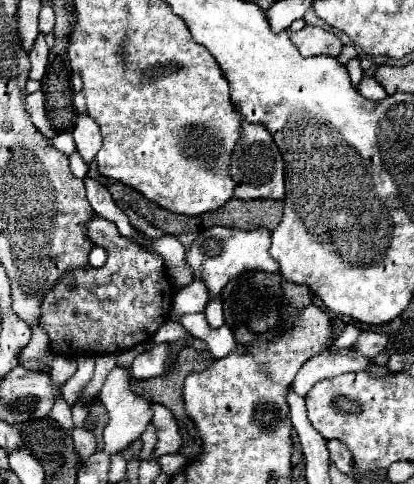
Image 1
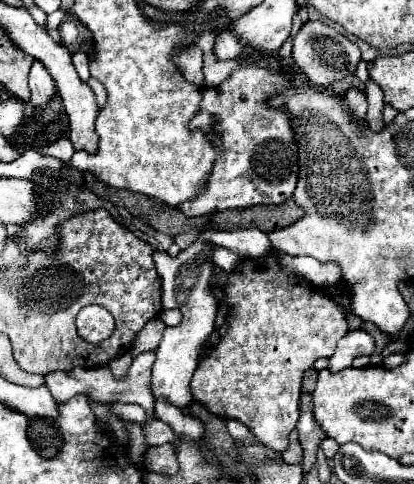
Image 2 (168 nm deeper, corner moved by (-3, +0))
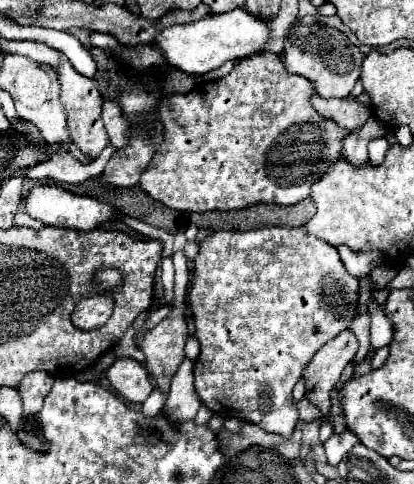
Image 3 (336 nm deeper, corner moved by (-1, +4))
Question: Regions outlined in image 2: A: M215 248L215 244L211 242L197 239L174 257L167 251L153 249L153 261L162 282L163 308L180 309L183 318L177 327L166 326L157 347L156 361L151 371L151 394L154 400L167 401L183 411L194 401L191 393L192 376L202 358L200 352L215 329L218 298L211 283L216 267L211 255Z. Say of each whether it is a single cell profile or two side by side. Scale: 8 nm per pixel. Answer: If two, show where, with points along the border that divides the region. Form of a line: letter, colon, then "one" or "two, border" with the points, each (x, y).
A: one

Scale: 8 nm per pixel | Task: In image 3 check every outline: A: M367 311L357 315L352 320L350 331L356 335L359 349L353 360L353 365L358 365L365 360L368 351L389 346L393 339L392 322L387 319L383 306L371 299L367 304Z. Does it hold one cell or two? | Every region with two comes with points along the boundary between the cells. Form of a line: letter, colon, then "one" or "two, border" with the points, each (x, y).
A: two, border (367, 310), (370, 317), (369, 345), (371, 347)

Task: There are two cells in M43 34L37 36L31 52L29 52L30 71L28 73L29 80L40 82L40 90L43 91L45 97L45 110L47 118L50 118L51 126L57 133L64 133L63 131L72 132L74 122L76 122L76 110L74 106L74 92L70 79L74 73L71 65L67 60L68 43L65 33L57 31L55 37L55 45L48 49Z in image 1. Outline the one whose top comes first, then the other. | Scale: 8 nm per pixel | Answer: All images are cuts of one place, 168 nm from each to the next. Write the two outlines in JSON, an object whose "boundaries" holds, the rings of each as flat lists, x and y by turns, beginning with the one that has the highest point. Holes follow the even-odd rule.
{"boundaries":[[[57,31,55,45,48,56,46,76,40,81,45,97,45,110,57,133,72,132,76,122,74,92,70,79,74,73,67,60,68,43,65,33]],[[43,34,38,35,31,52,28,54,30,61,29,80,40,82,46,76,50,49,47,48,45,40]]]}

